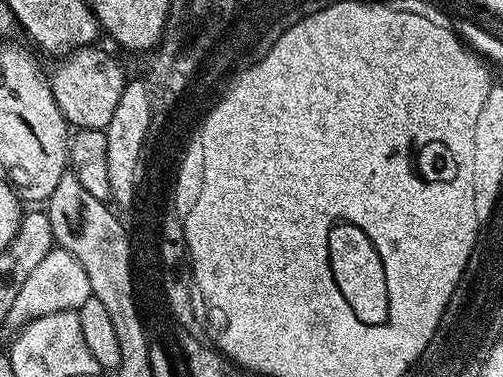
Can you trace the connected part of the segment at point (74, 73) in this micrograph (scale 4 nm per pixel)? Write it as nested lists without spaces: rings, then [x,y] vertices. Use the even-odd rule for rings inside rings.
[[[101,46],[76,48],[74,52],[62,55],[57,69],[48,73],[47,79],[53,91],[59,110],[65,115],[66,125],[74,129],[100,128],[104,130],[111,122],[111,114],[115,114],[115,106],[119,106],[119,94],[123,94],[127,83],[127,75],[117,65],[113,56],[108,56]]]

